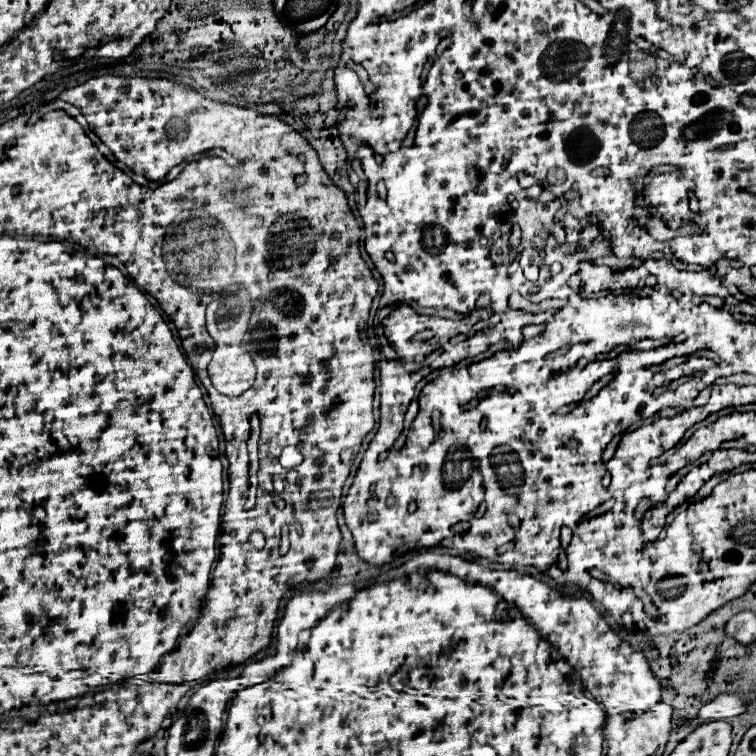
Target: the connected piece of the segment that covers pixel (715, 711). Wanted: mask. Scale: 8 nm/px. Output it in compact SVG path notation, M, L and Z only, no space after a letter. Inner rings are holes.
M718 695L714 701L706 703L696 719L700 723L708 723L708 721L718 721L718 719L728 719L728 717L736 717L746 709L746 701L742 699L742 695Z

